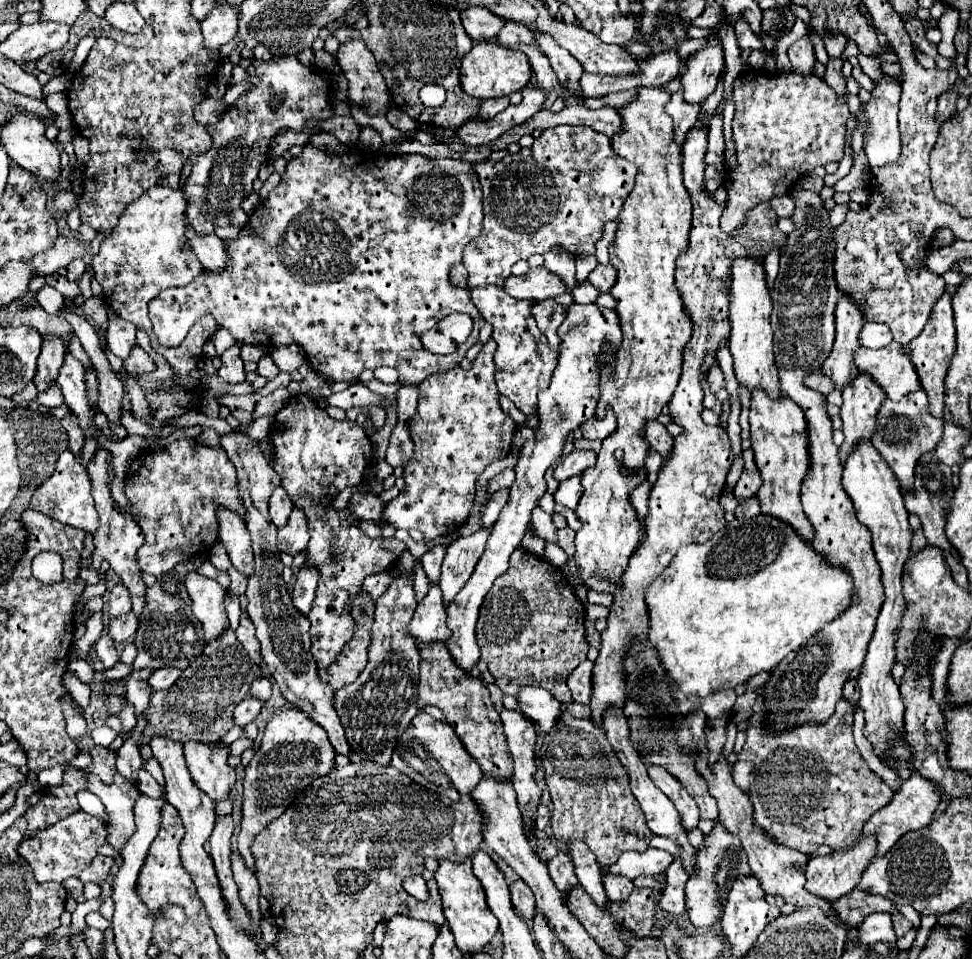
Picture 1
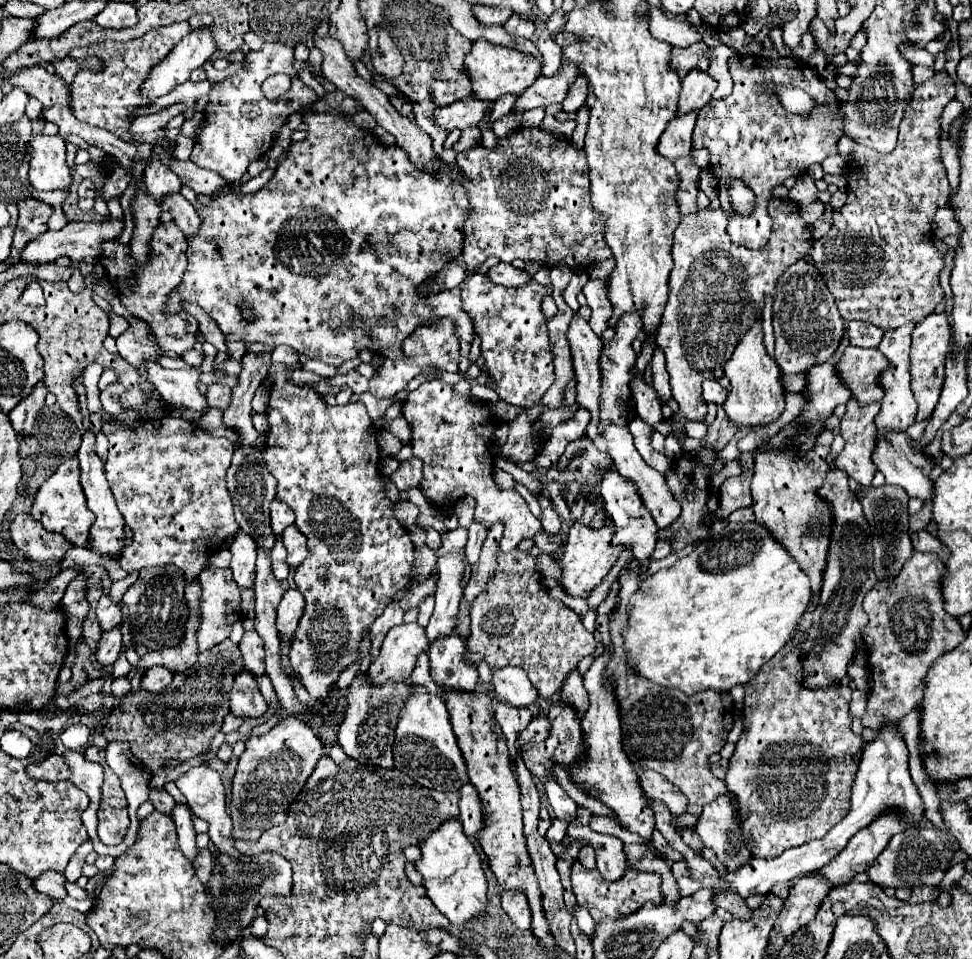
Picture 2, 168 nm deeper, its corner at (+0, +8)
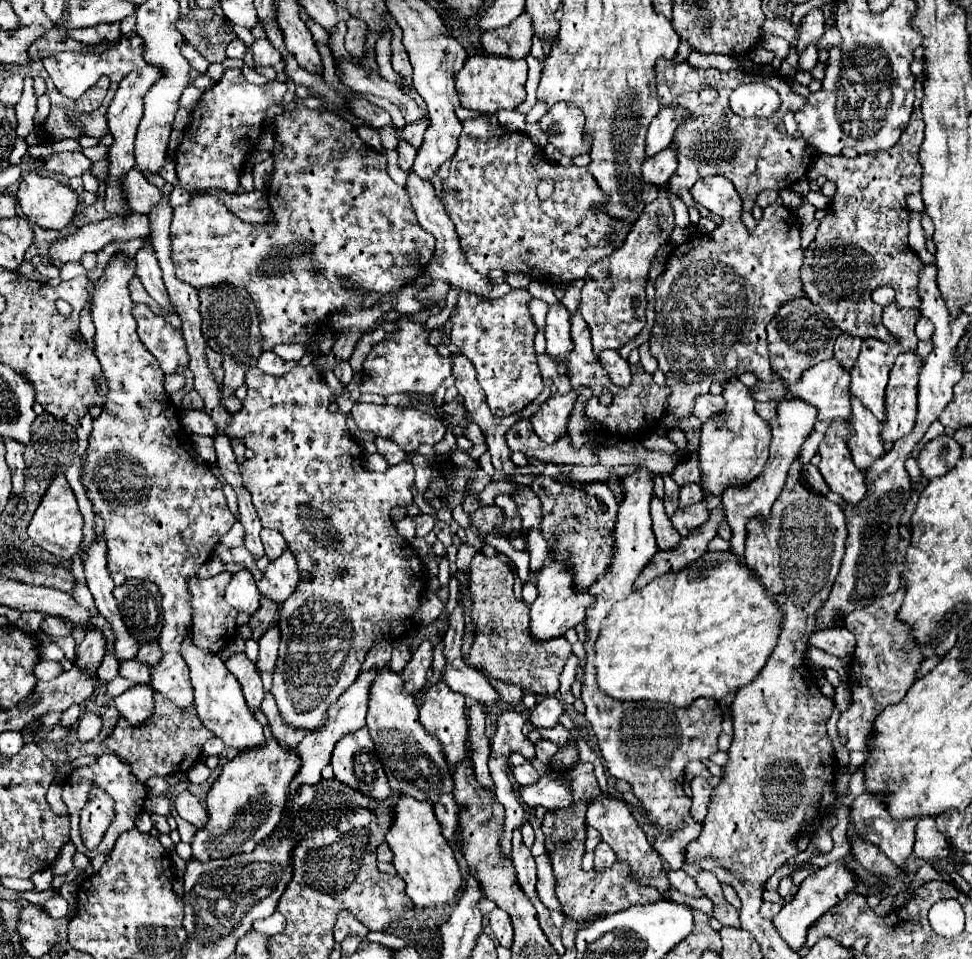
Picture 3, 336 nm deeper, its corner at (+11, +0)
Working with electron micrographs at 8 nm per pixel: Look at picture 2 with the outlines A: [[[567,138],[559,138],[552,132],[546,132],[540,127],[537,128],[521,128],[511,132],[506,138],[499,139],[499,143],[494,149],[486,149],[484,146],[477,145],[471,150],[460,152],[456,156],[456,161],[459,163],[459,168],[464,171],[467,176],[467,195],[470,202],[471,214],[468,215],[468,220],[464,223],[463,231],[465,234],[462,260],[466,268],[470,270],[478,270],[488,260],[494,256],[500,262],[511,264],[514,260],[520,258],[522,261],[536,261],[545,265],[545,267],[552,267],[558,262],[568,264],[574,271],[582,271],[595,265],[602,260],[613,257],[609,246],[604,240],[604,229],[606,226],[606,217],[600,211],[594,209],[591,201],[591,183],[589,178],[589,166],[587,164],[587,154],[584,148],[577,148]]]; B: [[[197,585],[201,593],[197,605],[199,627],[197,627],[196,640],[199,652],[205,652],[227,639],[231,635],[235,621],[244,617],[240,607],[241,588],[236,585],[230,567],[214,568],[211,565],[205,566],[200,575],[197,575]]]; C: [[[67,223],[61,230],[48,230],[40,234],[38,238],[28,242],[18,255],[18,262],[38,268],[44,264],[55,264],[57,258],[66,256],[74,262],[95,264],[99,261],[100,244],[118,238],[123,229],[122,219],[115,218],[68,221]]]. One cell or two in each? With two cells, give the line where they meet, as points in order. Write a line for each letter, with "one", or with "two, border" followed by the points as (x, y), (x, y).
A: one
B: one
C: one

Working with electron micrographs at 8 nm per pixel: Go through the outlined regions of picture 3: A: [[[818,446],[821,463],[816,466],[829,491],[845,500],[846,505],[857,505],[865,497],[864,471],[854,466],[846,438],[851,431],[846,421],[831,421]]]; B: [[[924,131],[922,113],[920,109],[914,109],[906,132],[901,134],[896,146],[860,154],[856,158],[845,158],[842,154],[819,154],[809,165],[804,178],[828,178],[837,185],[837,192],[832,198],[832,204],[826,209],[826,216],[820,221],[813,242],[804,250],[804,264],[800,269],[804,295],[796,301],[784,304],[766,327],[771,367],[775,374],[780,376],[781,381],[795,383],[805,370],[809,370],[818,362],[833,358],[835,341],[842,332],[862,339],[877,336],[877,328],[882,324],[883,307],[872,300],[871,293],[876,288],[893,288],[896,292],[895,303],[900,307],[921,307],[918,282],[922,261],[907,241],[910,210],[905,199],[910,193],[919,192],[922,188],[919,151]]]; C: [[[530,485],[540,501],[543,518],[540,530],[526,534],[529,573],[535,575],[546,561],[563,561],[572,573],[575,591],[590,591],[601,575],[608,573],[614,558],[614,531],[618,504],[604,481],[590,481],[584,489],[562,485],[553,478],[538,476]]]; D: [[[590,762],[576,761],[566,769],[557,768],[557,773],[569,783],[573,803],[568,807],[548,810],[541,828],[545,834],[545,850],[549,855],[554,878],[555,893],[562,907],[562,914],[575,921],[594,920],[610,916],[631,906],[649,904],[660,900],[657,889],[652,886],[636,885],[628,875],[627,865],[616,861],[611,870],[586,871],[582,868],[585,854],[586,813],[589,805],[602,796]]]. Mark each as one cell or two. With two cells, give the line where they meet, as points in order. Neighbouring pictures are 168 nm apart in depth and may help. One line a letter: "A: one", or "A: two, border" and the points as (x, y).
A: one
B: two, border (804, 295), (820, 308), (842, 331)
C: two, border (540, 530), (549, 548), (550, 558)
D: one

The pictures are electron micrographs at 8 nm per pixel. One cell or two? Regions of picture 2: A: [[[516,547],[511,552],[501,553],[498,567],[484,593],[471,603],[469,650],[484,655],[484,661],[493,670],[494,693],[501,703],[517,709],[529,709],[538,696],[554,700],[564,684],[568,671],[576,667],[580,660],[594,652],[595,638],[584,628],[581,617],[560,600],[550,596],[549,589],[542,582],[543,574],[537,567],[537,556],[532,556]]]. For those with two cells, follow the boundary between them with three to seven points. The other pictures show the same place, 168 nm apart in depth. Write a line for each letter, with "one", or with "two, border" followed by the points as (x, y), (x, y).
A: two, border (493, 670), (502, 668), (505, 665), (521, 667), (526, 672), (527, 677), (539, 695)

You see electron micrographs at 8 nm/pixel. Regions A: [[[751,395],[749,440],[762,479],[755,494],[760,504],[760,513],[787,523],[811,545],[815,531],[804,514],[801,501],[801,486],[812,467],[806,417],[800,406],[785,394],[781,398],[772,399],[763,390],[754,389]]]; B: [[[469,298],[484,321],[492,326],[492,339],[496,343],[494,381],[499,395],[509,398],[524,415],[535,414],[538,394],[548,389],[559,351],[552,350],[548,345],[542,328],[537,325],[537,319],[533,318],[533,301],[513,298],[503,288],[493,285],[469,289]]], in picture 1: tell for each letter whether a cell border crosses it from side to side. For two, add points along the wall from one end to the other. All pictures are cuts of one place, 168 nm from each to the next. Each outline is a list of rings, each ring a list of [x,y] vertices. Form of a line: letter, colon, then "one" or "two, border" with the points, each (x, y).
A: one
B: one

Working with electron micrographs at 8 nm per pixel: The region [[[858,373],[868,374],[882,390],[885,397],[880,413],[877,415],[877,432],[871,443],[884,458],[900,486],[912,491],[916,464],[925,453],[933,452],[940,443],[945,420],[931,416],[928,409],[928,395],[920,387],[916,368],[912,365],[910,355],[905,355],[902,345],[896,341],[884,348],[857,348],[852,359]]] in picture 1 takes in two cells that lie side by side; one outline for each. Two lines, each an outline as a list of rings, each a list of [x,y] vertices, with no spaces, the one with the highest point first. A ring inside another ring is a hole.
[[[896,341],[884,348],[857,348],[852,359],[858,373],[868,374],[882,390],[887,399],[898,401],[908,393],[921,390],[916,368],[910,355],[905,355],[902,345]]]
[[[915,390],[898,401],[884,400],[877,415],[877,432],[873,435],[871,443],[906,491],[913,489],[915,468],[919,458],[934,451],[944,431],[945,420],[942,417],[931,416],[928,405],[928,395],[924,390]]]

